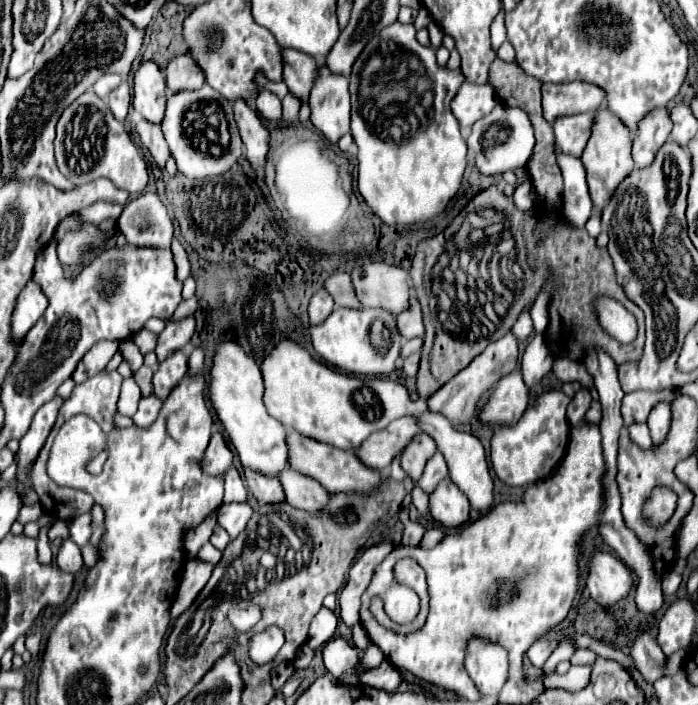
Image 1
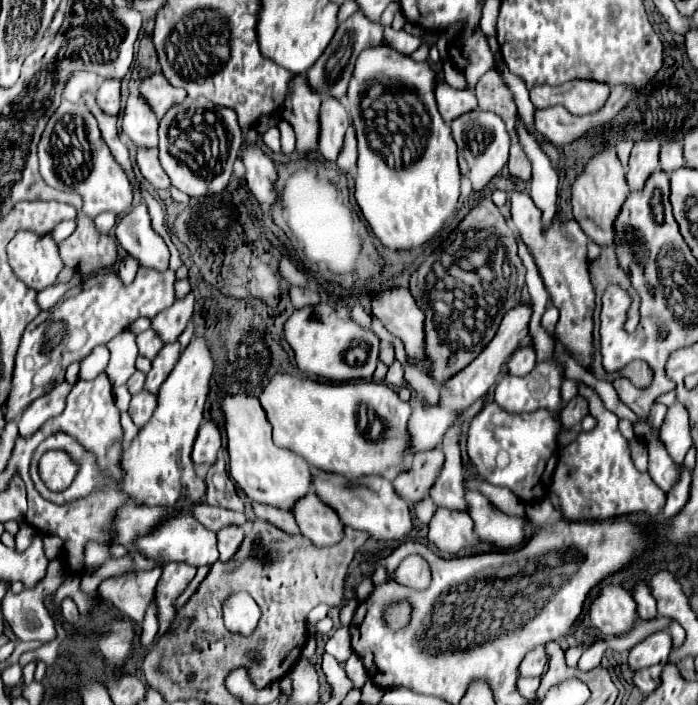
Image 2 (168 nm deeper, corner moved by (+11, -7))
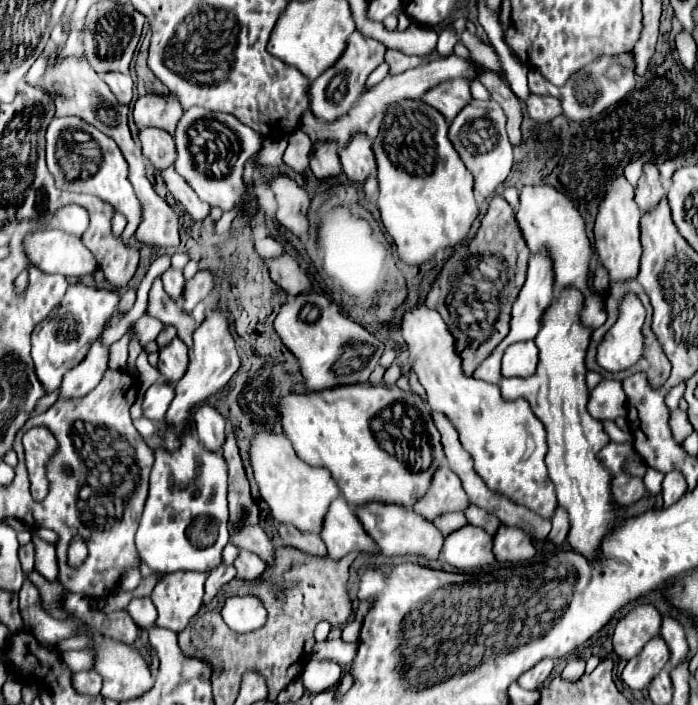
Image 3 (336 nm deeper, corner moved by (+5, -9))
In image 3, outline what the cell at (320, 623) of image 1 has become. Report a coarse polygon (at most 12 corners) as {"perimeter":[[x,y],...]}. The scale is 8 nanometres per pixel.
{"perimeter":[[361,622],[343,626],[343,640],[357,642]]}

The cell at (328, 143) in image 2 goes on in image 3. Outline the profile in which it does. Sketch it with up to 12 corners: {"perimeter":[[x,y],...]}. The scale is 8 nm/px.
{"perimeter":[[351,134],[339,148],[343,174],[363,184],[375,172],[371,140]]}

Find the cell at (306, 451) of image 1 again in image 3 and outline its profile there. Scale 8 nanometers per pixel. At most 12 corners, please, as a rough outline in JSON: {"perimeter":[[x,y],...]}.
{"perimeter":[[401,504],[359,506],[381,554],[437,560],[443,534]]}

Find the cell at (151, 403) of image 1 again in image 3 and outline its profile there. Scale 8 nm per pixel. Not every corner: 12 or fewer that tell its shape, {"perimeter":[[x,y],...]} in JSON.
{"perimeter":[[159,380],[143,396],[143,416],[163,422],[173,386]]}

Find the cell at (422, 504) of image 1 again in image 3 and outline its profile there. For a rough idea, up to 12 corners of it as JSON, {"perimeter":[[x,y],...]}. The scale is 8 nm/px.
{"perimeter":[[445,512],[433,520],[443,536],[467,524],[463,512]]}

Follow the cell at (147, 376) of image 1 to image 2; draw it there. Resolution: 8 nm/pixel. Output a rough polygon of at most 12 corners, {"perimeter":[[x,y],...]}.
{"perimeter":[[137,372],[129,378],[127,388],[131,394],[143,390],[145,374]]}

